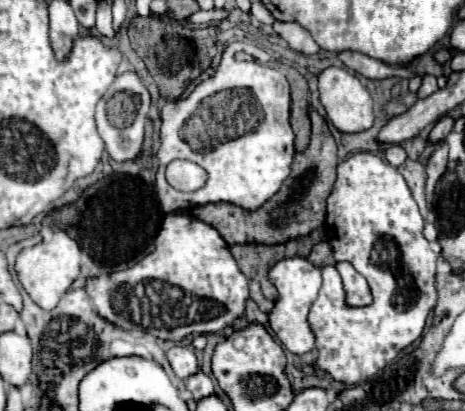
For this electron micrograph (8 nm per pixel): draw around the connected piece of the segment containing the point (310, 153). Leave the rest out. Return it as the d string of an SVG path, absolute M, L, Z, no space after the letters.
M310 106L310 120L312 120L312 140L308 148L296 154L292 162L292 172L282 184L282 188L258 210L244 210L232 206L228 202L204 204L196 206L192 214L214 226L220 236L228 244L244 244L244 242L260 242L260 244L282 244L302 234L310 234L314 228L324 224L326 218L326 198L336 180L336 142L328 130L326 120Z

